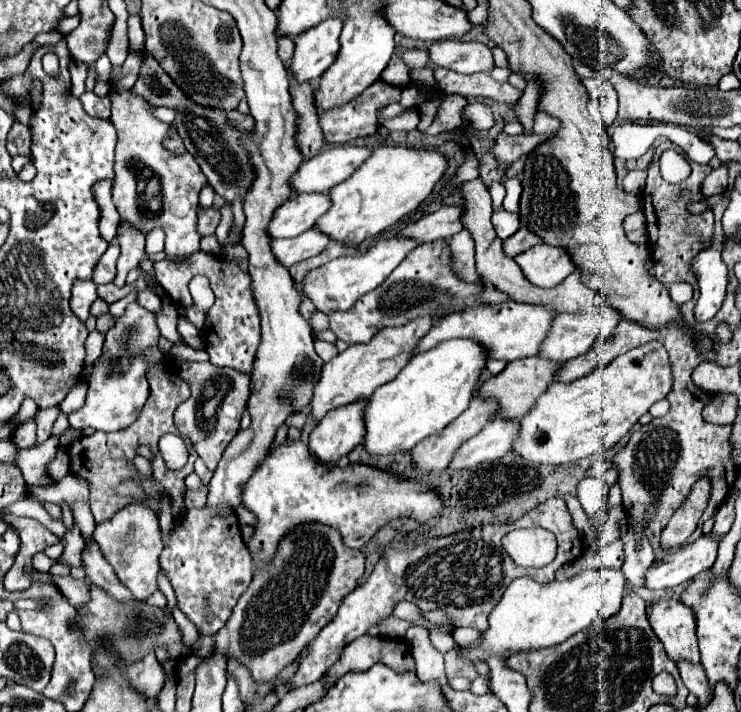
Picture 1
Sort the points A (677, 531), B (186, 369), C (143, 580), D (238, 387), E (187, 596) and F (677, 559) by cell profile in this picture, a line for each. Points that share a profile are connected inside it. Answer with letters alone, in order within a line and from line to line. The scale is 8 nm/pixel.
A
B D
C
E
F

